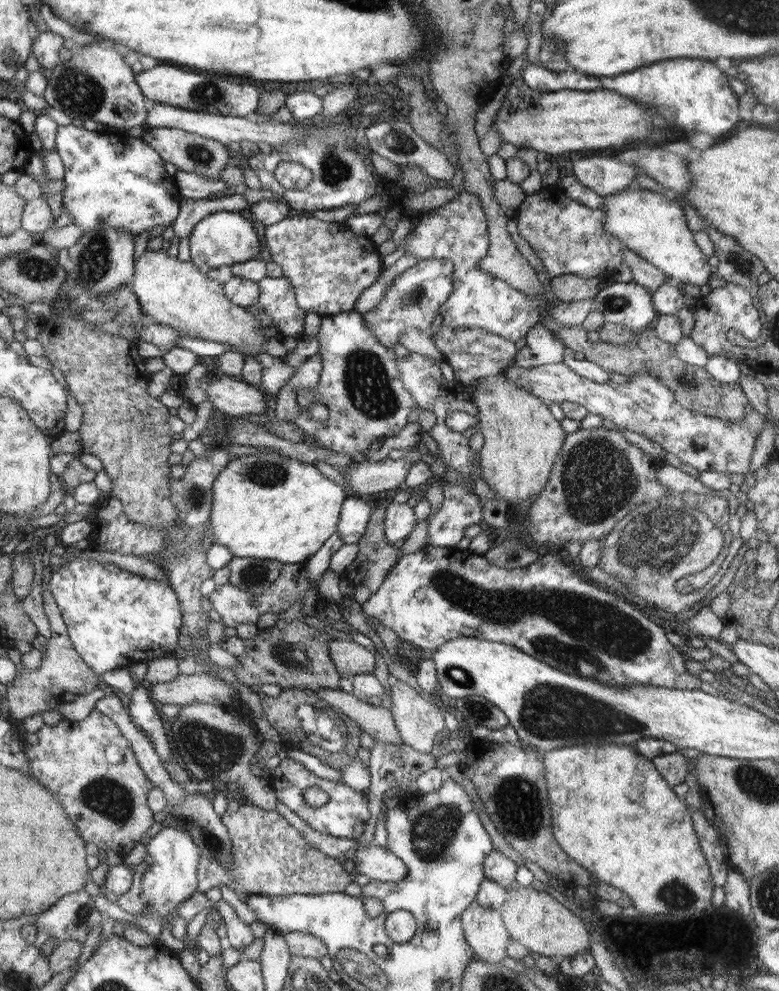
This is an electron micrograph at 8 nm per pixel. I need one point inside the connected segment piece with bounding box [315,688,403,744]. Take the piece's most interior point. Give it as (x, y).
(376, 721)

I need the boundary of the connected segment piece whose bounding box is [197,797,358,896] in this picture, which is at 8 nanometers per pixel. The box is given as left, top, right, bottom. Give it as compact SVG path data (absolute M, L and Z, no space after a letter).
M231 797L221 819L227 826L232 841L233 865L227 869L216 859L200 854L197 879L201 892L205 893L224 884L237 894L247 892L252 895L278 896L298 893L344 893L346 886L352 882L351 874L358 873L355 872L355 867L348 872L346 864L326 856L320 848L314 848L281 813L258 808L246 798Z

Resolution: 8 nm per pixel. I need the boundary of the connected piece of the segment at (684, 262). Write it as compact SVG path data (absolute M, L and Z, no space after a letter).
M633 186L606 197L602 210L606 215L606 231L620 240L624 247L659 268L672 282L699 287L709 282L712 272L708 258L697 246L694 234L688 229L684 211L673 197Z

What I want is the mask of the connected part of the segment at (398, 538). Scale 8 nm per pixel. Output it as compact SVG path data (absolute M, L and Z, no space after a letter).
M391 502L385 514L385 537L389 544L399 546L407 540L418 520L414 507Z

